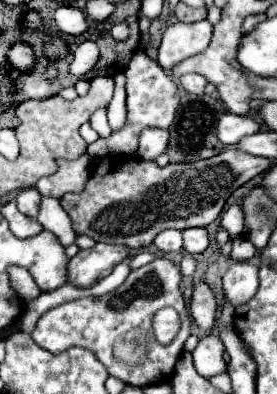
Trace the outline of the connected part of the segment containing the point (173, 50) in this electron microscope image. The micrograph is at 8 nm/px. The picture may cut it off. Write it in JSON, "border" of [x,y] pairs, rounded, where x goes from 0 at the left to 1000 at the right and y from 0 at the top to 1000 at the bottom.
{"border":[[[726,51],[697,61],[639,56],[603,66],[574,117],[567,157],[596,178],[625,178],[632,162],[646,162],[653,152],[733,132],[755,117],[762,86],[769,86],[769,71],[755,51]]]}

